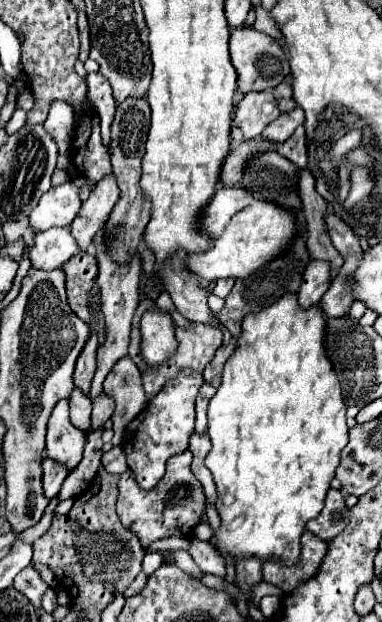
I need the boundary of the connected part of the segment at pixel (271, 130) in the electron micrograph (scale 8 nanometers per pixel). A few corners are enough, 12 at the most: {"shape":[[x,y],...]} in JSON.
{"shape":[[303,109],[283,113],[261,139],[283,143],[303,121]]}

